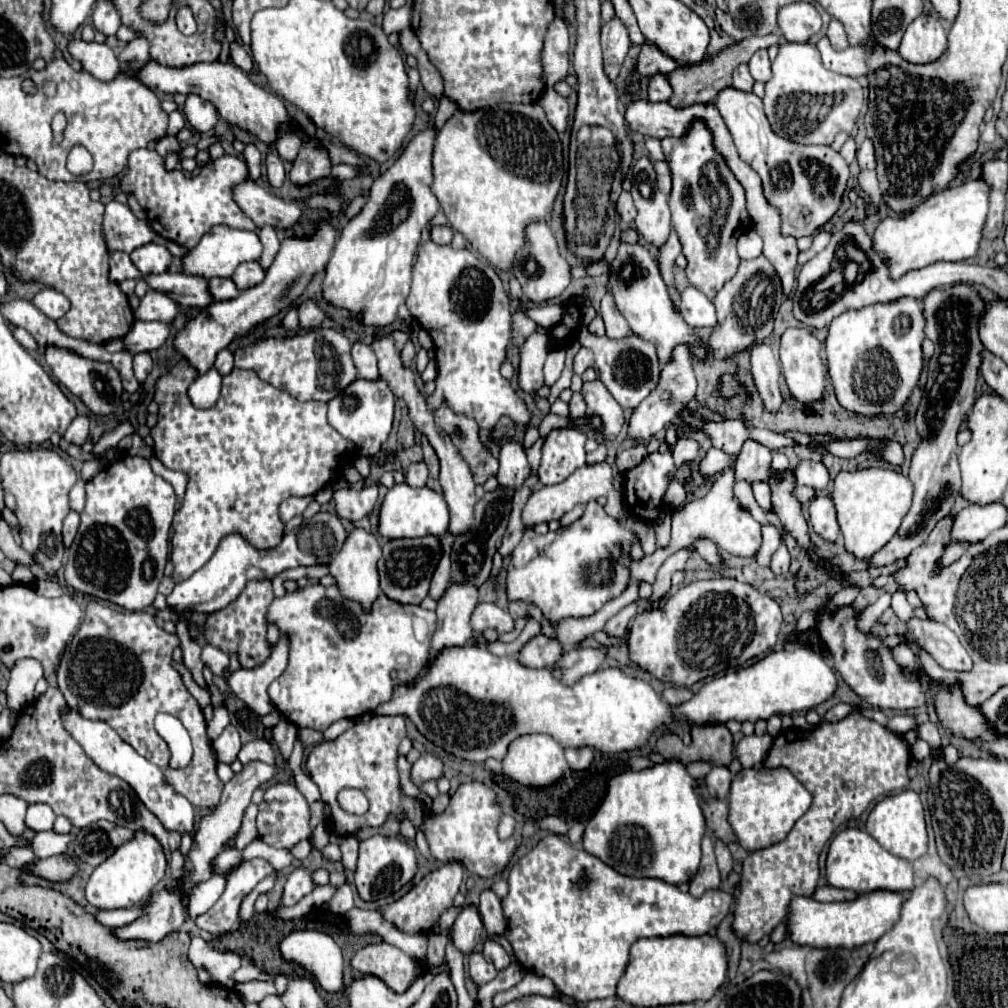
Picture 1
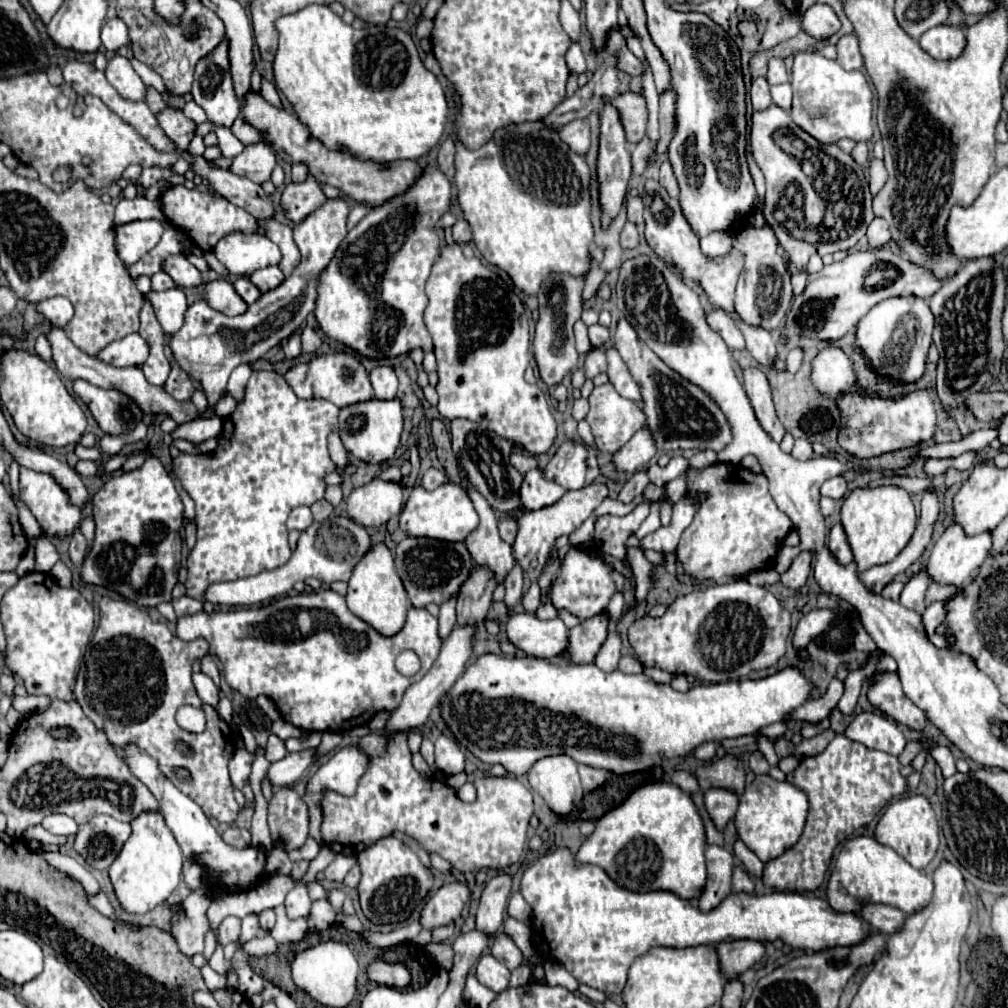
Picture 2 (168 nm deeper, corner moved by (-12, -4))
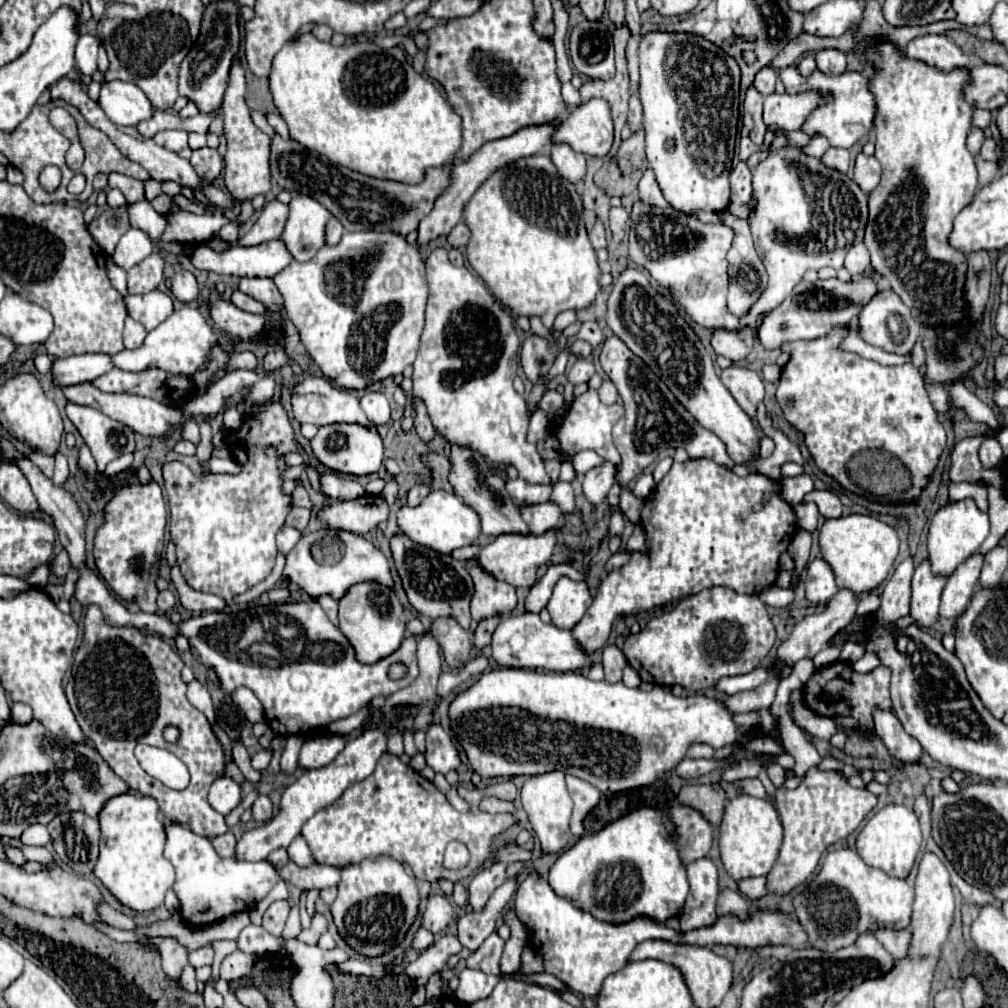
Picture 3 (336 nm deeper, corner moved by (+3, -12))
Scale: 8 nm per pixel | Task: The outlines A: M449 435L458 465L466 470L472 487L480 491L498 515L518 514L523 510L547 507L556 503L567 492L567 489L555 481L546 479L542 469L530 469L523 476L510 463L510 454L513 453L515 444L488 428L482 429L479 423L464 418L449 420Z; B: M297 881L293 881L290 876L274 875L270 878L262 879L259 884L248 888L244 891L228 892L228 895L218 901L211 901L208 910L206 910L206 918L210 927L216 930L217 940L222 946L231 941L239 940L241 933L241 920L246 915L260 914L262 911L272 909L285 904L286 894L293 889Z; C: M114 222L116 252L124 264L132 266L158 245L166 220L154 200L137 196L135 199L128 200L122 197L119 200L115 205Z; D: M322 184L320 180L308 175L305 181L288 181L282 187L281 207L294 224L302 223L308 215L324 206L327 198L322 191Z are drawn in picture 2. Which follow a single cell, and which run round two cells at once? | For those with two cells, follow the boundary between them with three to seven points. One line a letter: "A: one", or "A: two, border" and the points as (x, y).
A: two, border (523, 476), (518, 489), (520, 510)
B: two, border (241, 919), (234, 915), (228, 915), (216, 929)
C: two, border (164, 223), (160, 220), (149, 218), (115, 224)
D: one

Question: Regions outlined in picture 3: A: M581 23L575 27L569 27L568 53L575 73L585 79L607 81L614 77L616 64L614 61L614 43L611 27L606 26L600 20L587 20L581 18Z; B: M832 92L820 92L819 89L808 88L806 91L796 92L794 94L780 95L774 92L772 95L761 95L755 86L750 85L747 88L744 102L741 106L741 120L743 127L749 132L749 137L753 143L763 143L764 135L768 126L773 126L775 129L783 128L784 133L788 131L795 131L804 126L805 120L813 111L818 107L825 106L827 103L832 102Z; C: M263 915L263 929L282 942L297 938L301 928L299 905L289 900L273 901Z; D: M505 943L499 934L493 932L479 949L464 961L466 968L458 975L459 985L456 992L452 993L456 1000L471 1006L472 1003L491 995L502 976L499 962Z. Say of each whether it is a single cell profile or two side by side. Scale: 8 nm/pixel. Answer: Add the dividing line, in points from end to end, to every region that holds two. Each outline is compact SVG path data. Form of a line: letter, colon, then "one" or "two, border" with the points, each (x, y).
A: one
B: two, border (764, 96), (762, 119), (768, 125)
C: two, border (291, 903), (285, 920), (280, 937)
D: two, border (466, 968), (477, 968), (499, 976)

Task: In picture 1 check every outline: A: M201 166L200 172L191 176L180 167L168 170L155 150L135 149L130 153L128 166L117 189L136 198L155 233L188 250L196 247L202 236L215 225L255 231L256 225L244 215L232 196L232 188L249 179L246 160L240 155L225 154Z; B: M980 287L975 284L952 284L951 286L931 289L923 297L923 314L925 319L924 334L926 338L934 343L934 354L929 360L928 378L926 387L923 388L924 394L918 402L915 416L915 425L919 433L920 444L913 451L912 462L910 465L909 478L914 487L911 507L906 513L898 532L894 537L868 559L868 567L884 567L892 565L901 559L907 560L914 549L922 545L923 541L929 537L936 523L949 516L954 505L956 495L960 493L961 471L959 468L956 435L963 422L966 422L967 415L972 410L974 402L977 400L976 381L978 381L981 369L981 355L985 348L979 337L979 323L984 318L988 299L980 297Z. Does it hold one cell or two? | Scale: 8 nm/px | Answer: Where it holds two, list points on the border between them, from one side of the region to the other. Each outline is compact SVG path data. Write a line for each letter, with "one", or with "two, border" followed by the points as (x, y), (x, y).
A: one
B: one

